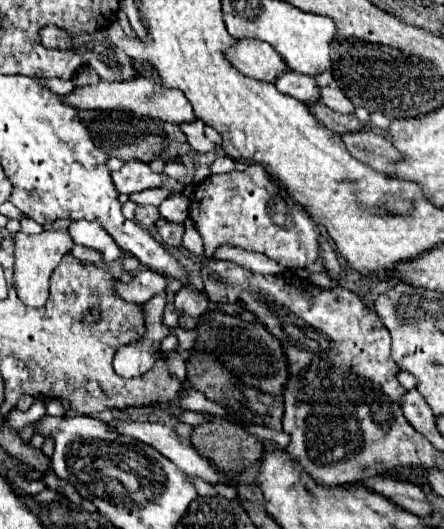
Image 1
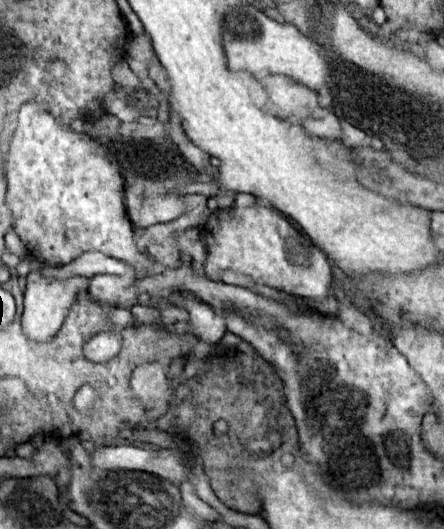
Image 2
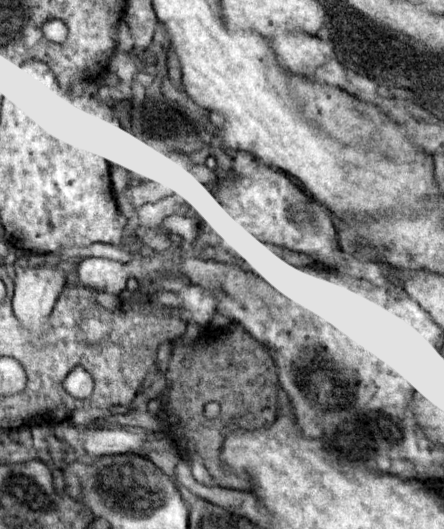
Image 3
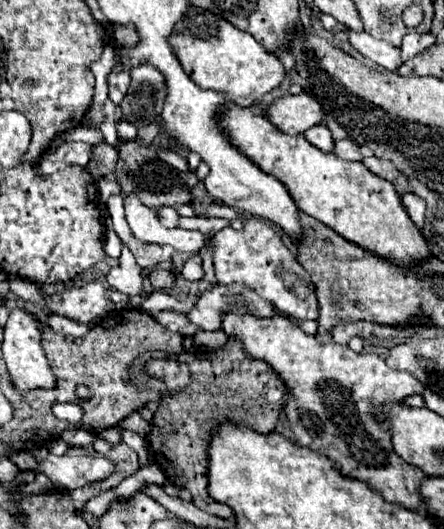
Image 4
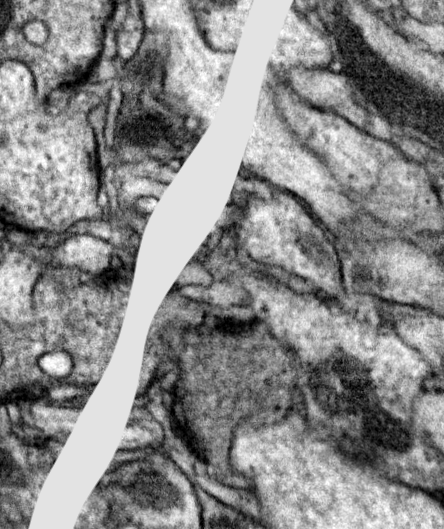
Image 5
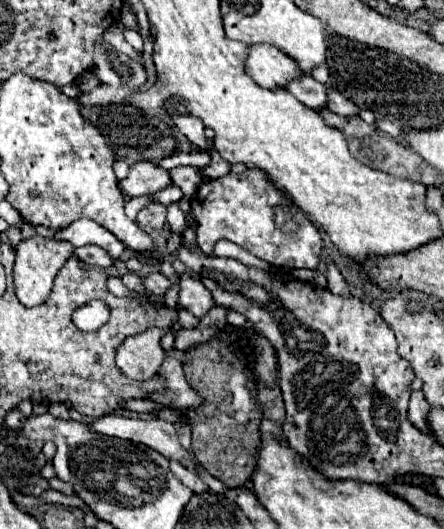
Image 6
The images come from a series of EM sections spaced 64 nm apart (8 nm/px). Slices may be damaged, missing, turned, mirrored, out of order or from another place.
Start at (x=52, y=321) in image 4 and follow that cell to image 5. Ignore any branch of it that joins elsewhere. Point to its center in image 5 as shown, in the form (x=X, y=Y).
(x=72, y=277)

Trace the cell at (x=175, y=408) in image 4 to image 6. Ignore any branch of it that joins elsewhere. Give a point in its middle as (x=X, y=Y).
(x=226, y=440)

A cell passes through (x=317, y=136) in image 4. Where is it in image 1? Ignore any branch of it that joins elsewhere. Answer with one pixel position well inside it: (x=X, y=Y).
(x=305, y=88)

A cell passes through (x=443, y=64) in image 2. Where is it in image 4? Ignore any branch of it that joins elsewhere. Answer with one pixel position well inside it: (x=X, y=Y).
(x=389, y=57)

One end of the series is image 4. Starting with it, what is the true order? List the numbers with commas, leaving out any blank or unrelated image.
4, 5, 3, 2, 6, 1

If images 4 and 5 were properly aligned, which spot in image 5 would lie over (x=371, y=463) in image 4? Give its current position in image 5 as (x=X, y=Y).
(x=388, y=444)

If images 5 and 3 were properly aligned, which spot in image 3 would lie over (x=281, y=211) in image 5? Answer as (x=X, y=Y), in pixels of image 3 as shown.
(x=273, y=191)

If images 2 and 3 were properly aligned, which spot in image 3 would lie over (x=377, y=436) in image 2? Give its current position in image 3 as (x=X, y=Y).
(x=369, y=412)

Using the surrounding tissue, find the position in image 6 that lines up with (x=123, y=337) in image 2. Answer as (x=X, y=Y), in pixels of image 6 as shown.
(x=113, y=306)

